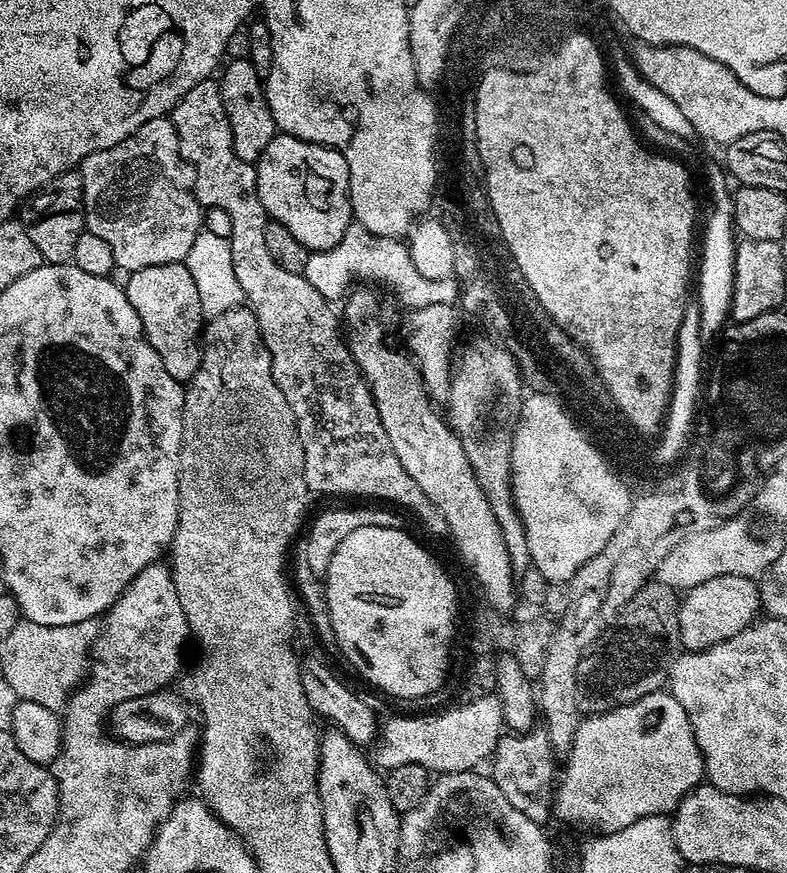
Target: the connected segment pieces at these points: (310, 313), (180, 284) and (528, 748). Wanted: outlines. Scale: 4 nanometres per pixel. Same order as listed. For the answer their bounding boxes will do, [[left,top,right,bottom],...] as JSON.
[[170,78,447,534],[127,262,206,381],[490,726,558,826]]

